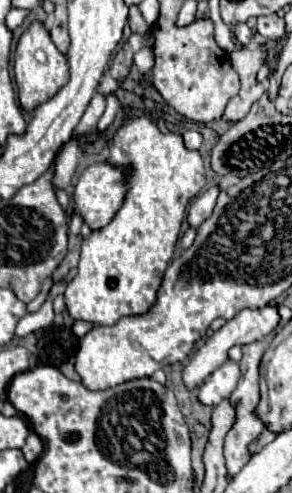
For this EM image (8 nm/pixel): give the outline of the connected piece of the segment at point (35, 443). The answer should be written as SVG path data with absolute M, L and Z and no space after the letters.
M30 432L30 438L26 438L26 446L22 448L26 460L28 460L30 464L36 462L38 456L42 454L42 450L44 450L44 442L42 442L42 438L38 438L38 434Z

